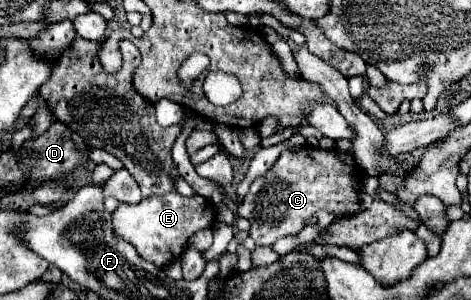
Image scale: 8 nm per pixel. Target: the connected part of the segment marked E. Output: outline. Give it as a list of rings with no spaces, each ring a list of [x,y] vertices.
[[[170,191],[166,195],[146,197],[136,205],[122,203],[112,213],[112,221],[114,221],[116,233],[132,241],[140,257],[144,257],[146,261],[152,261],[154,265],[164,267],[166,263],[170,263],[172,259],[180,257],[186,251],[186,241],[192,233],[200,229],[208,229],[214,223],[214,207],[202,195],[184,197],[176,191]]]

